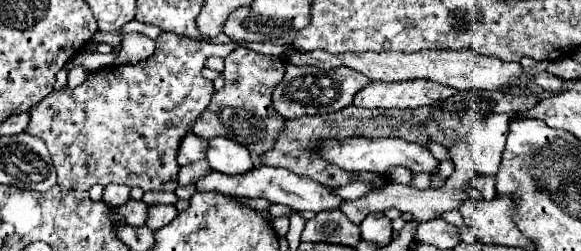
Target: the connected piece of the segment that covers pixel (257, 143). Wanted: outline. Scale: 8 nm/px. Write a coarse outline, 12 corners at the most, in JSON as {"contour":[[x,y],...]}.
{"contour":[[238,46],[194,124],[250,150],[254,168],[286,124],[272,106],[282,56]]}

